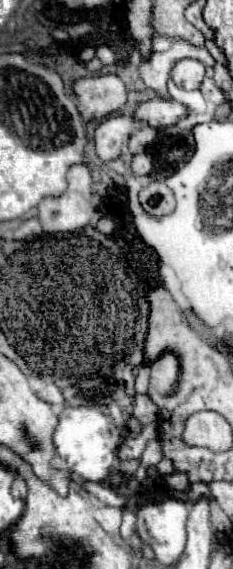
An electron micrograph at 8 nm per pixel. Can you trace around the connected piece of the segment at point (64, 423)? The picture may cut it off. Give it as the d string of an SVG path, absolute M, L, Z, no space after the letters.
M66 407L58 417L58 425L54 429L52 439L54 439L56 453L66 461L66 465L72 473L82 475L86 481L100 483L112 469L114 455L116 455L124 435L126 435L126 431L116 429L112 425L112 419L102 415L98 407Z

